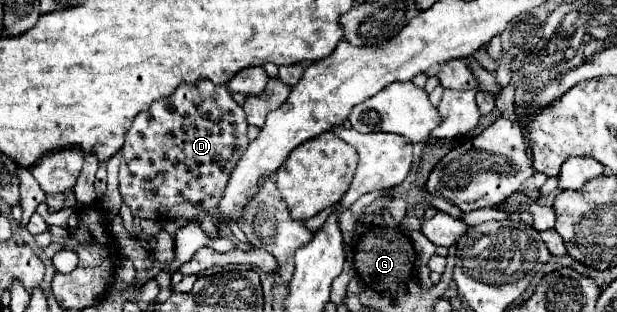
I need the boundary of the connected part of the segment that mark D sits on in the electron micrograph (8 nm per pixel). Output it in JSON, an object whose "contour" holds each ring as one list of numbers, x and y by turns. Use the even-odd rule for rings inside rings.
{"contour":[[199,81,199,85,181,85,171,93,171,97,155,101,147,111,135,117,131,129,125,135,121,149,121,169,119,169,119,191,123,203,139,219,169,221,175,217,195,219,209,213,219,205,219,193,227,185,227,177,239,157,249,145,247,121,243,117,243,107,237,105,225,85,211,85,211,81]]}

